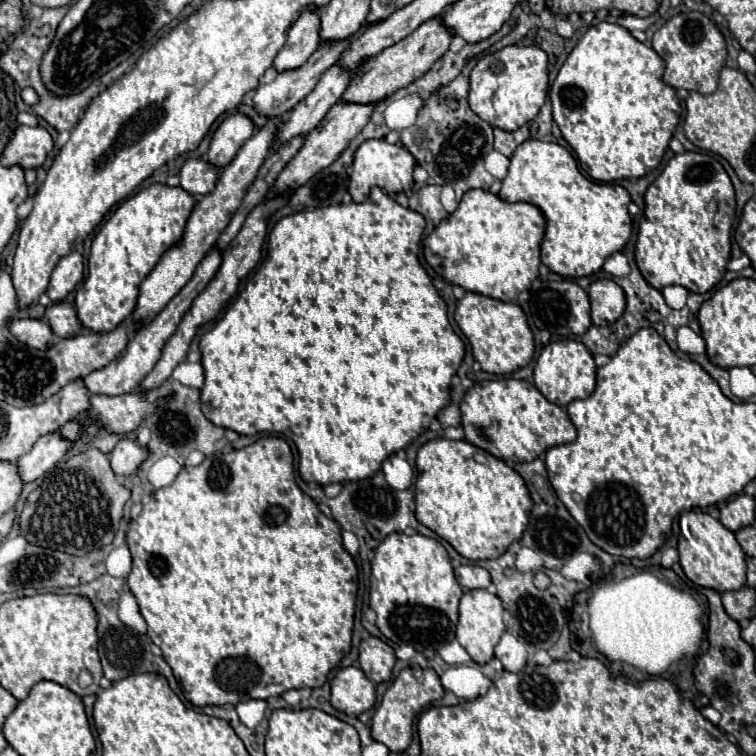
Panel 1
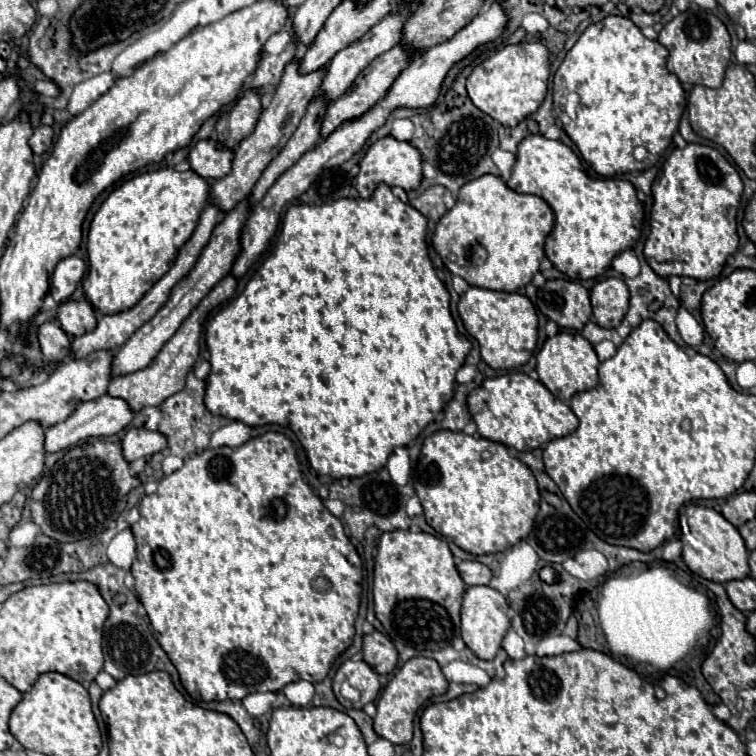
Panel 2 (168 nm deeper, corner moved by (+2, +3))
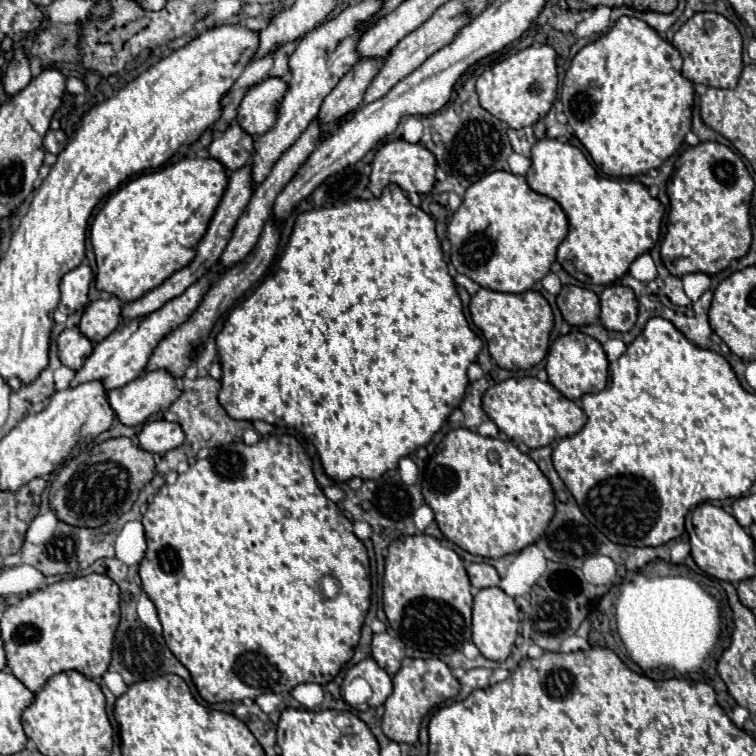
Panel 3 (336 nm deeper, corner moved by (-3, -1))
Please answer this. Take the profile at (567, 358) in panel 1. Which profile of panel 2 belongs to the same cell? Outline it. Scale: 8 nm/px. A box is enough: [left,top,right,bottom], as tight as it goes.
[537,332,599,402]

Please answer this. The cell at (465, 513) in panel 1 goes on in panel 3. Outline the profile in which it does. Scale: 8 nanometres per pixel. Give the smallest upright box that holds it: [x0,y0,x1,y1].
[422,428,556,558]

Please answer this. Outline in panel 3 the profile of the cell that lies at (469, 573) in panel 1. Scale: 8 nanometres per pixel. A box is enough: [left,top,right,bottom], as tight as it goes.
[468,564,500,588]

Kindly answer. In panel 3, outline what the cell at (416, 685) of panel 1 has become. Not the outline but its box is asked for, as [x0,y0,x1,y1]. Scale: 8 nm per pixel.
[382,658,460,744]

